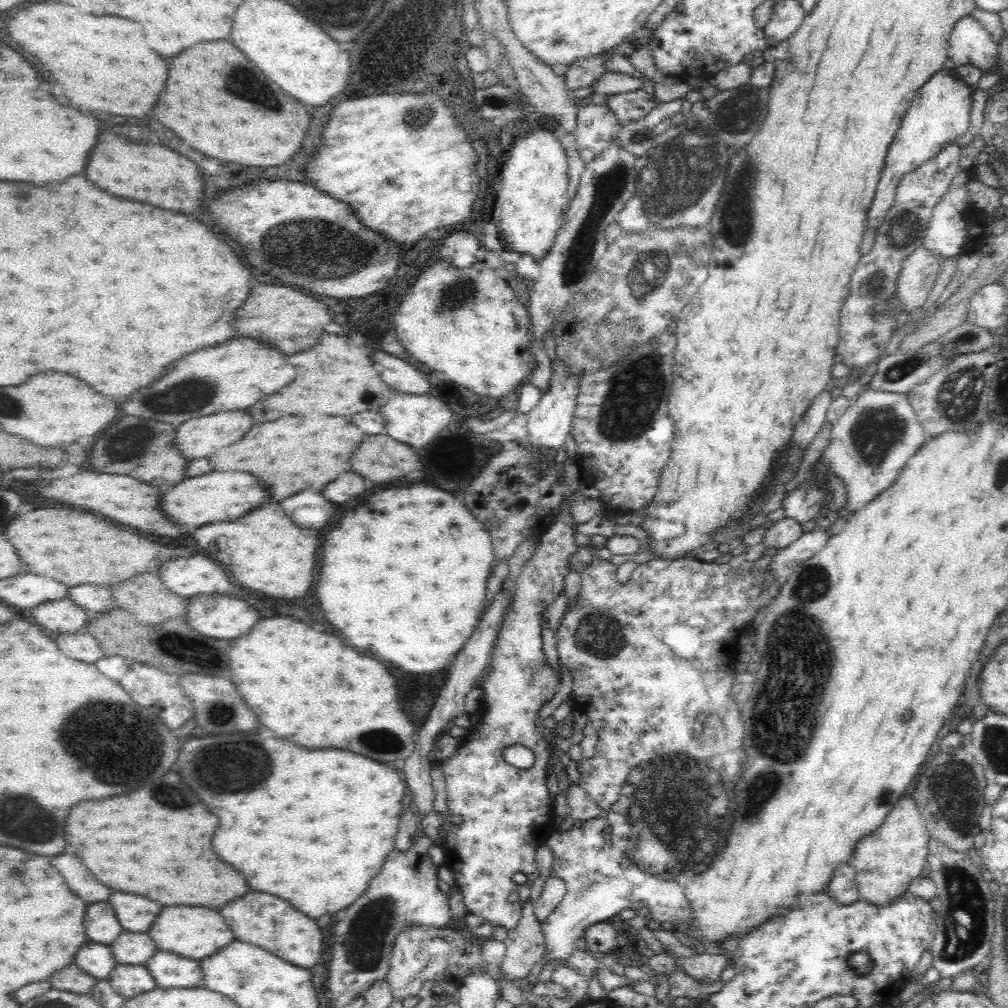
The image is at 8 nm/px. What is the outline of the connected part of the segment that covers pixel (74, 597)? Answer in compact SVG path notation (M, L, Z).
M86 584L86 586L72 586L67 588L67 598L78 608L85 610L88 615L97 615L108 612L110 608L116 607L111 598L111 592L96 584Z

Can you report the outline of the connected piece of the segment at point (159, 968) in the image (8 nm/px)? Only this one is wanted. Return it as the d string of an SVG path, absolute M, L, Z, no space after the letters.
M154 952L144 966L160 988L196 988L203 984L197 961L171 952Z

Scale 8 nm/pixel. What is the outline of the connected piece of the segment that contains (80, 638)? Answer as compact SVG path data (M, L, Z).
M84 628L73 633L58 634L54 640L60 650L68 650L68 656L72 660L82 660L82 662L94 662L103 656L97 640L88 634Z

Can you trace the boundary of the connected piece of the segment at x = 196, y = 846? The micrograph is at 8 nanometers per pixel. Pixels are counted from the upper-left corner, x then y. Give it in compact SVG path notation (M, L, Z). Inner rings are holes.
M158 778L126 796L74 804L66 816L64 838L82 866L88 868L98 882L110 888L110 892L132 892L146 898L170 896L148 898L162 906L188 904L218 908L228 904L228 900L242 896L246 892L246 882L210 850L216 826L216 816L208 810L192 814L186 810L182 796Z

